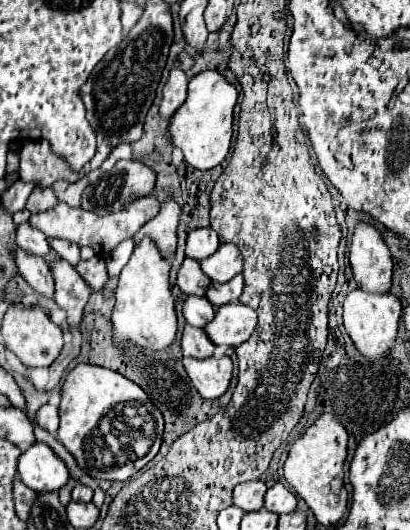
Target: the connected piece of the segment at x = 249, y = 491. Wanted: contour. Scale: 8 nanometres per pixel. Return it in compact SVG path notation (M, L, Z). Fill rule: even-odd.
M261 480L243 482L243 484L235 486L235 490L233 490L233 504L243 508L245 512L259 510L263 506L265 490L267 490L267 486Z

